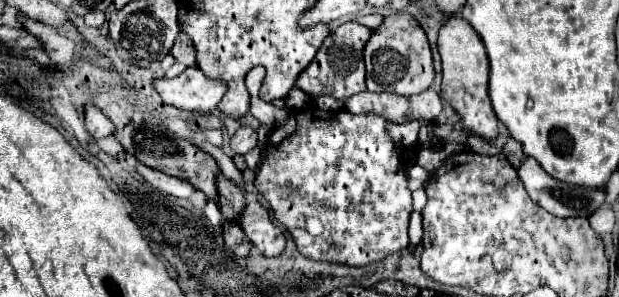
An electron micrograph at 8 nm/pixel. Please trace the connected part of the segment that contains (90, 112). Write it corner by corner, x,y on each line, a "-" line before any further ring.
93,105
85,107
85,127
87,127
87,131
91,133
91,137
95,141
99,141
103,137
109,137
115,131
113,123
97,107
93,107

